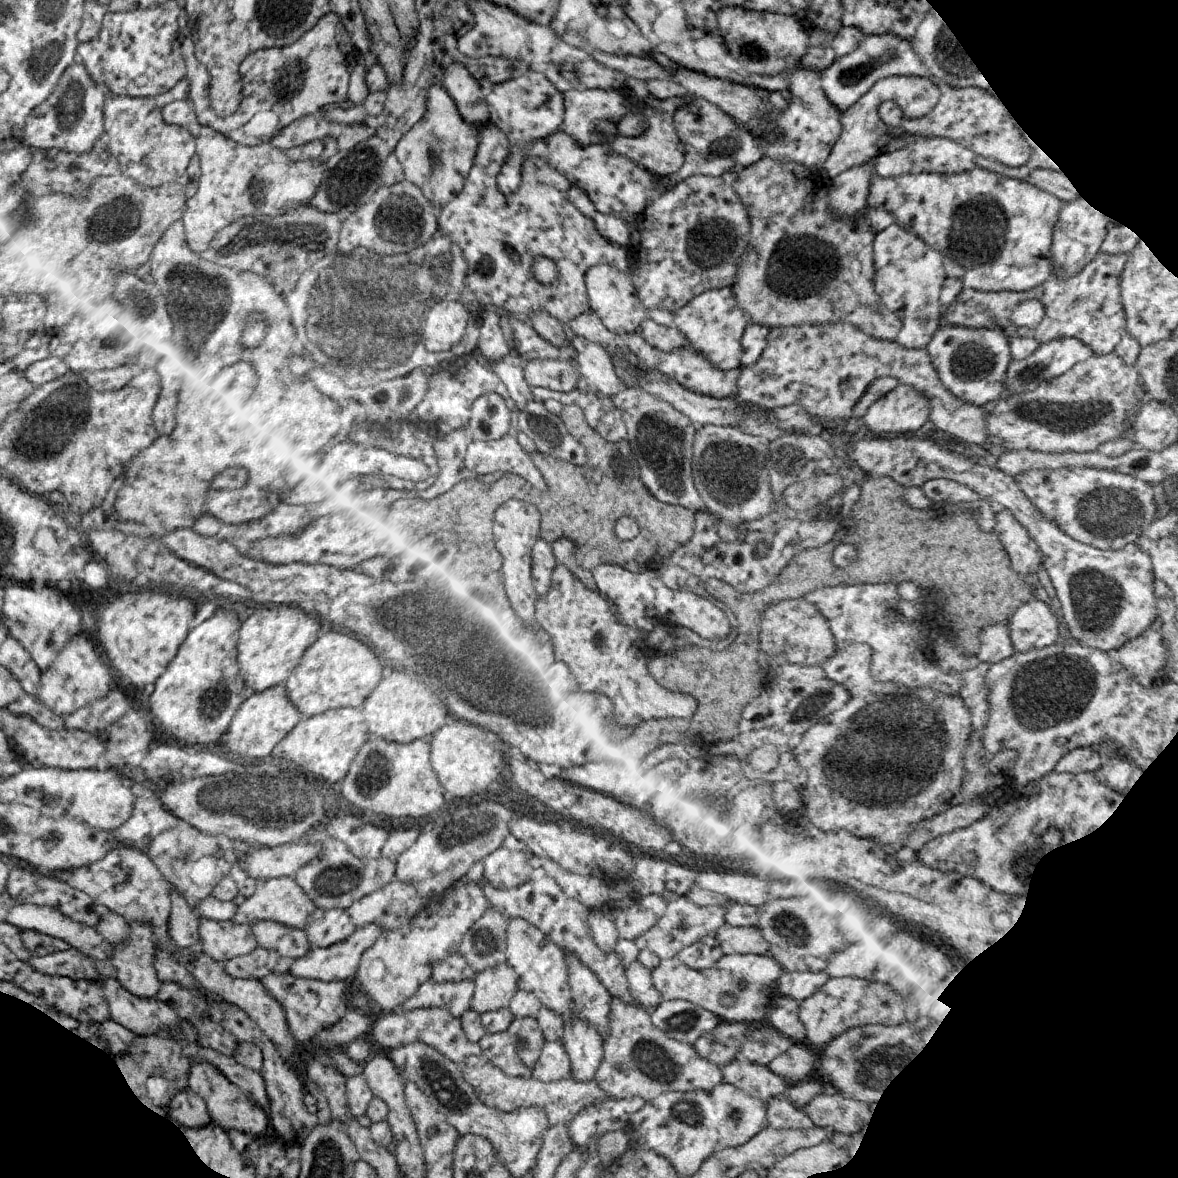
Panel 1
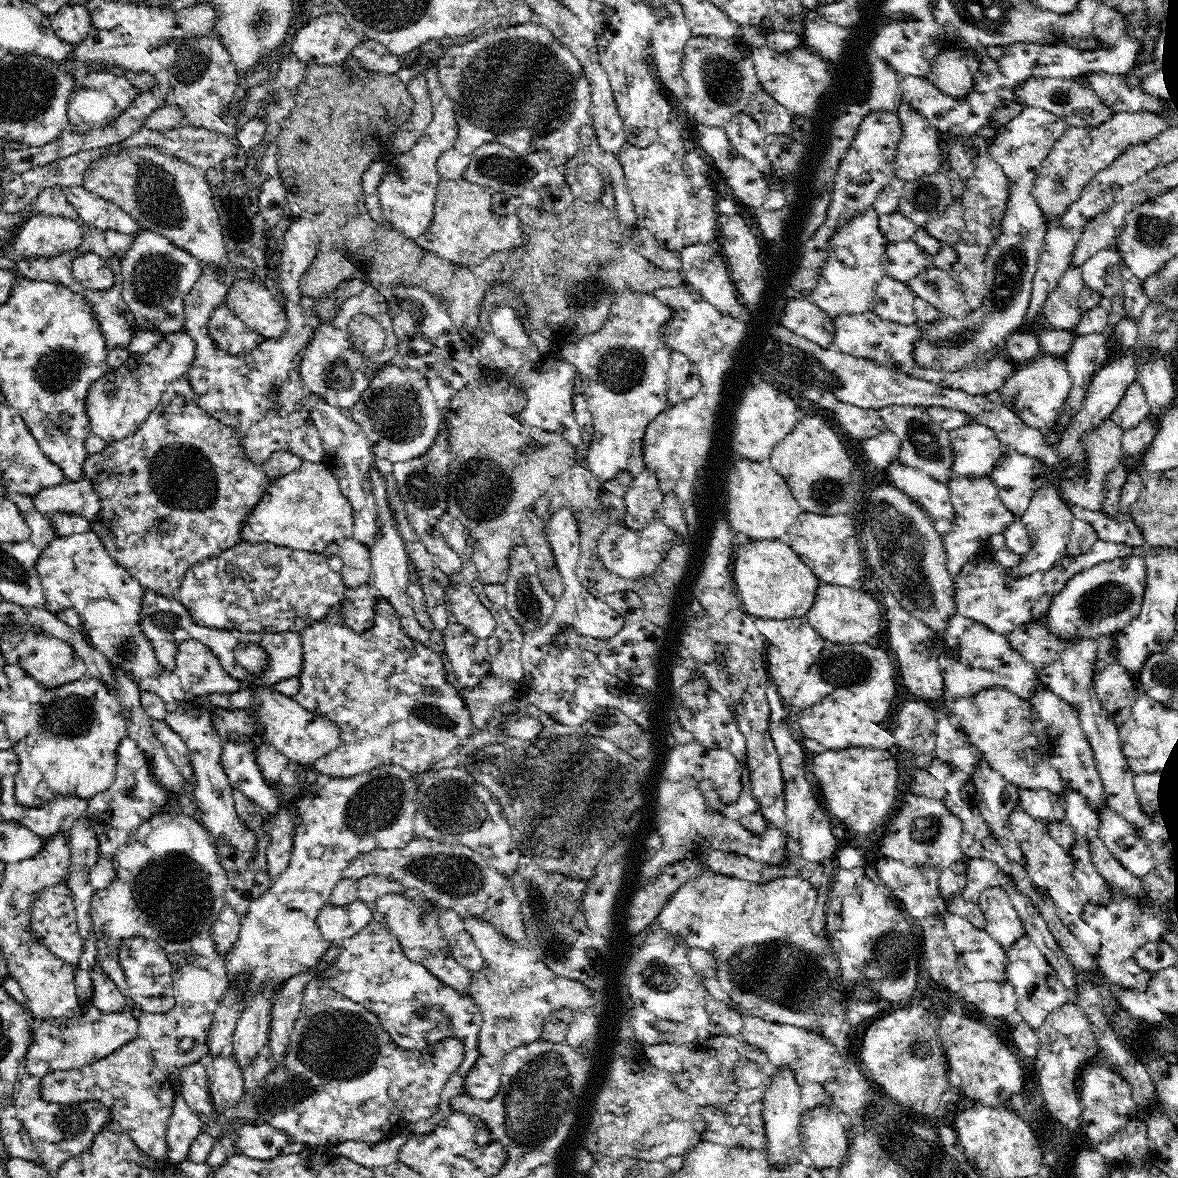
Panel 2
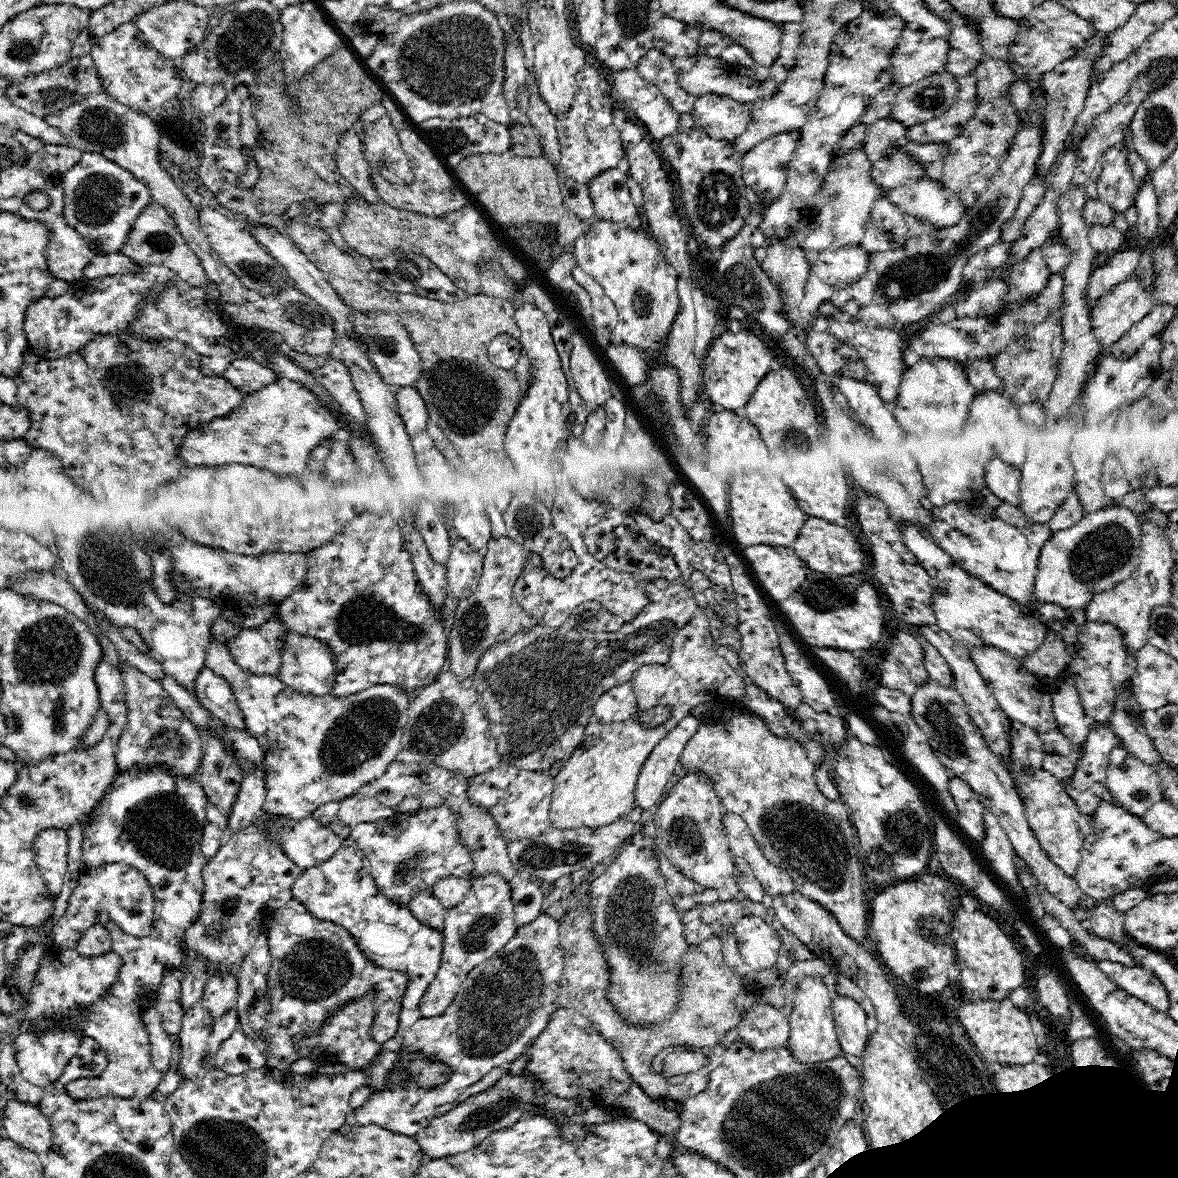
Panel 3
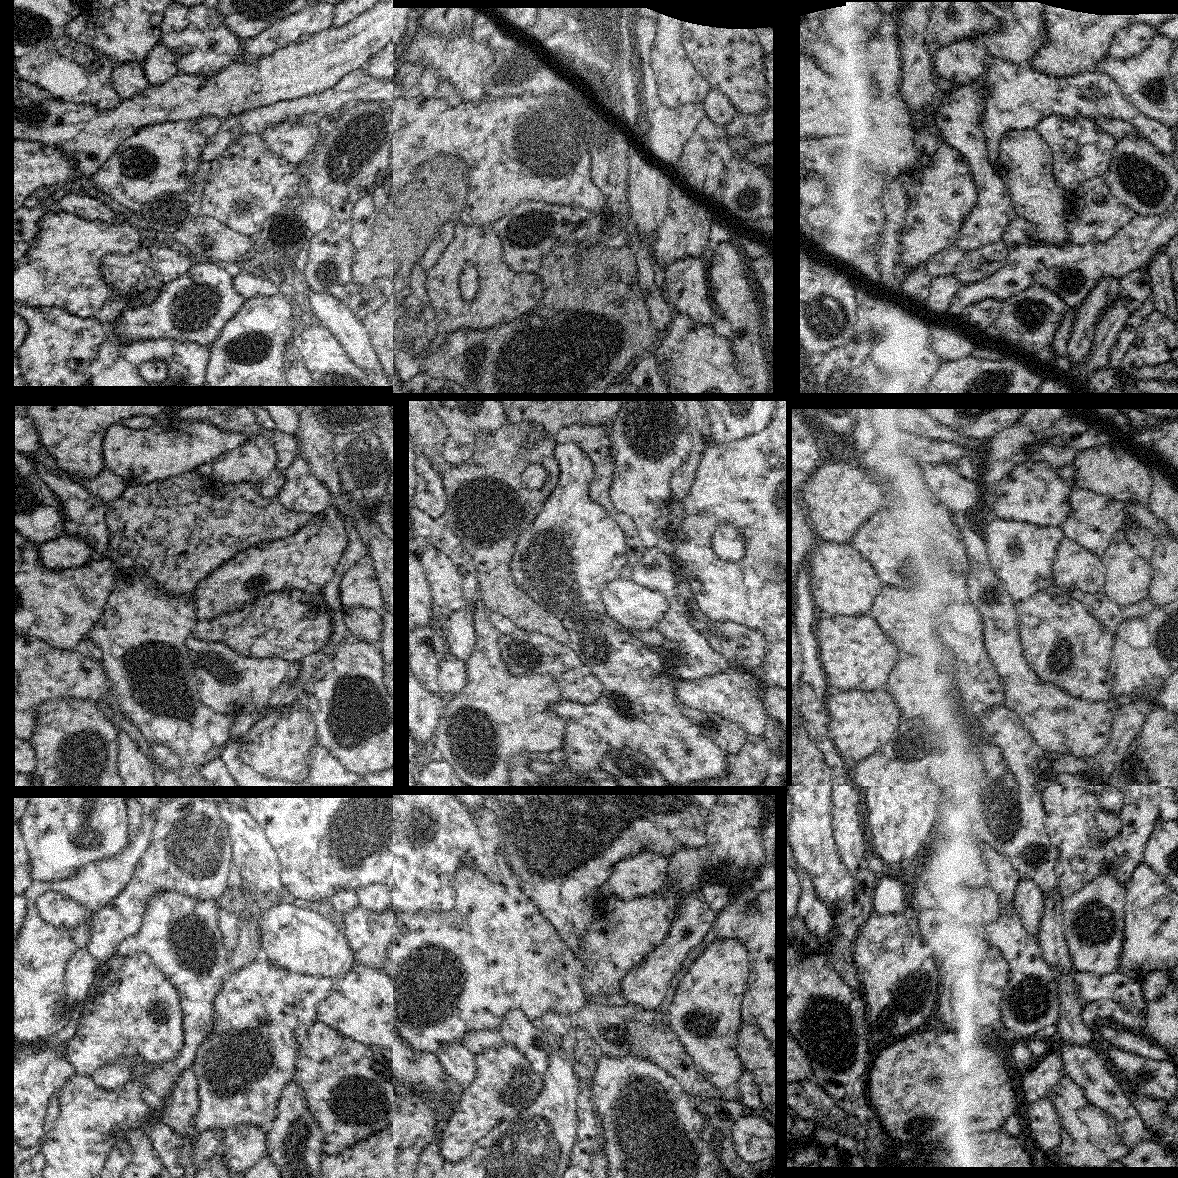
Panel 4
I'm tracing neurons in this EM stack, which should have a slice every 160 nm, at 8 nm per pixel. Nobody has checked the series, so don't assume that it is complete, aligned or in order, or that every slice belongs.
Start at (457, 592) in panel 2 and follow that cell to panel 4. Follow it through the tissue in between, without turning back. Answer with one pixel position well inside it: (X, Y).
(459, 630)

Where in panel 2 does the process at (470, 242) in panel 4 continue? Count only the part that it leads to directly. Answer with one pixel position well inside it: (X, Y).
(466, 232)

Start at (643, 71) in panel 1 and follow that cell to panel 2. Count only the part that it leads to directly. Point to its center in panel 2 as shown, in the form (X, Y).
(176, 748)

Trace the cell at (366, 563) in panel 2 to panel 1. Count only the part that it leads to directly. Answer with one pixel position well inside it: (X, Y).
(663, 339)

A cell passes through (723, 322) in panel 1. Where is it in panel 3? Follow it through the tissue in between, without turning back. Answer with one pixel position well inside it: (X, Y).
(274, 430)

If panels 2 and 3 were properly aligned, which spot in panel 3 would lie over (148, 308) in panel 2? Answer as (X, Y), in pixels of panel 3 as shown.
(98, 227)

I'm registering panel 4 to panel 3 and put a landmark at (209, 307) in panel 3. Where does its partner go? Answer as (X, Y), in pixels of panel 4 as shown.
(289, 434)

